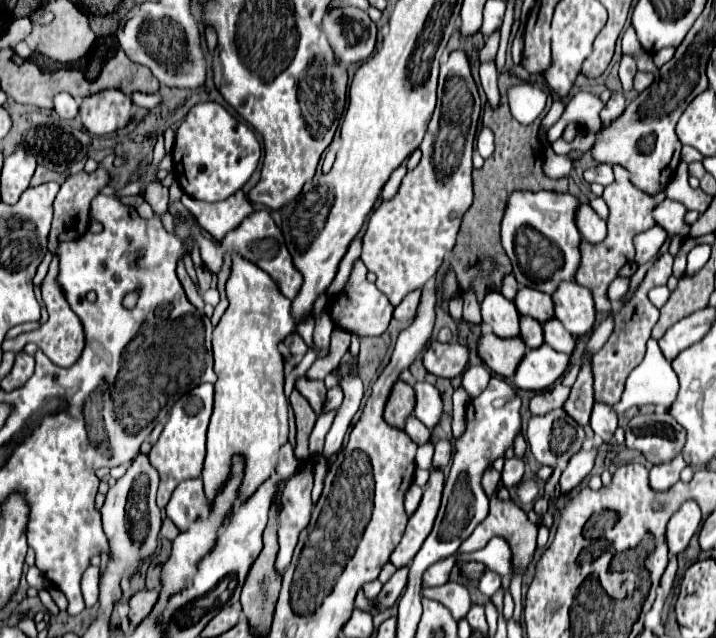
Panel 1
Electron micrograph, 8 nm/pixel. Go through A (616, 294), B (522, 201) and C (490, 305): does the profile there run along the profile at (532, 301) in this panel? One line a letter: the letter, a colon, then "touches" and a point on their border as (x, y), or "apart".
A: apart
B: touches (535, 289)
C: touches (516, 309)

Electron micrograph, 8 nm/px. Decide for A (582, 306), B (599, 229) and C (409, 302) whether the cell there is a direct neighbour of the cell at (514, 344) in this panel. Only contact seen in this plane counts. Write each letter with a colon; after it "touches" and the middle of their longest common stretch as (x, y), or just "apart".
A: apart
B: apart
C: apart

